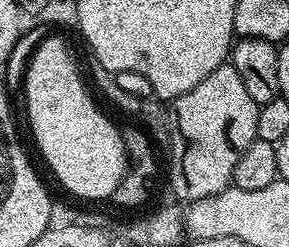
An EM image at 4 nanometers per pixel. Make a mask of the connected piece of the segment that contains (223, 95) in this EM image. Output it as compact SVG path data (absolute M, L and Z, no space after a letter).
M229 63L216 67L192 91L169 102L170 189L182 203L199 201L201 197L211 197L231 188L240 155L257 138L259 108L244 88L236 67Z

